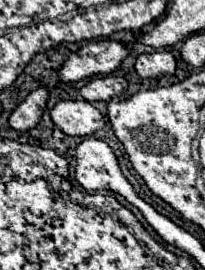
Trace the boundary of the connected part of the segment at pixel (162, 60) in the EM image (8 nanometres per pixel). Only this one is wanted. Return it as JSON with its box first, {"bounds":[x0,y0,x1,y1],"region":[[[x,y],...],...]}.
{"bounds":[135,50,175,78],"region":[[[157,50],[151,54],[141,54],[135,62],[135,72],[141,78],[157,78],[175,74],[175,58],[167,50]]]}

